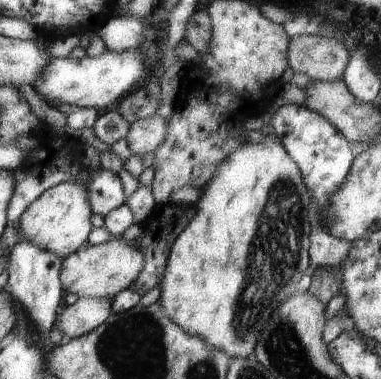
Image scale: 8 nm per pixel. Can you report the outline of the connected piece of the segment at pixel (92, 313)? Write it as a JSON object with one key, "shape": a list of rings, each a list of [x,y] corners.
{"shape":[[[79,298],[75,304],[61,308],[56,316],[57,327],[63,335],[78,338],[96,329],[112,314],[107,298]]]}

